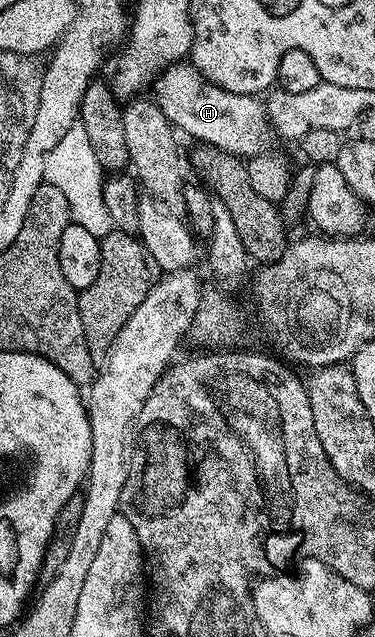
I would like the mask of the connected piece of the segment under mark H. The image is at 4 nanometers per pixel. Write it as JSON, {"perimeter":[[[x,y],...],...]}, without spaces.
{"perimeter":[[[176,62],[165,68],[152,83],[151,96],[174,129],[185,131],[202,145],[221,152],[252,158],[270,151],[269,143],[275,140],[266,105],[262,101],[260,104],[257,96],[231,94],[215,86],[192,63]]]}

